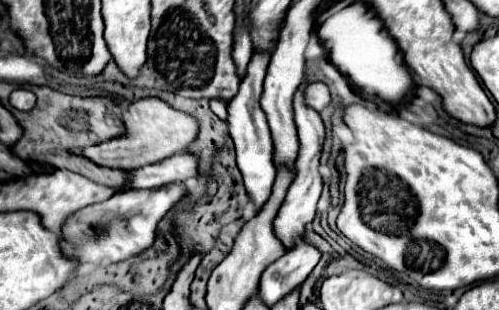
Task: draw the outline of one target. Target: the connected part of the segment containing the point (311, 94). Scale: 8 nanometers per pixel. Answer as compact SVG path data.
M315 82L315 84L309 84L305 86L305 104L315 110L315 112L321 112L327 104L329 104L331 96L329 96L329 88L321 82Z

